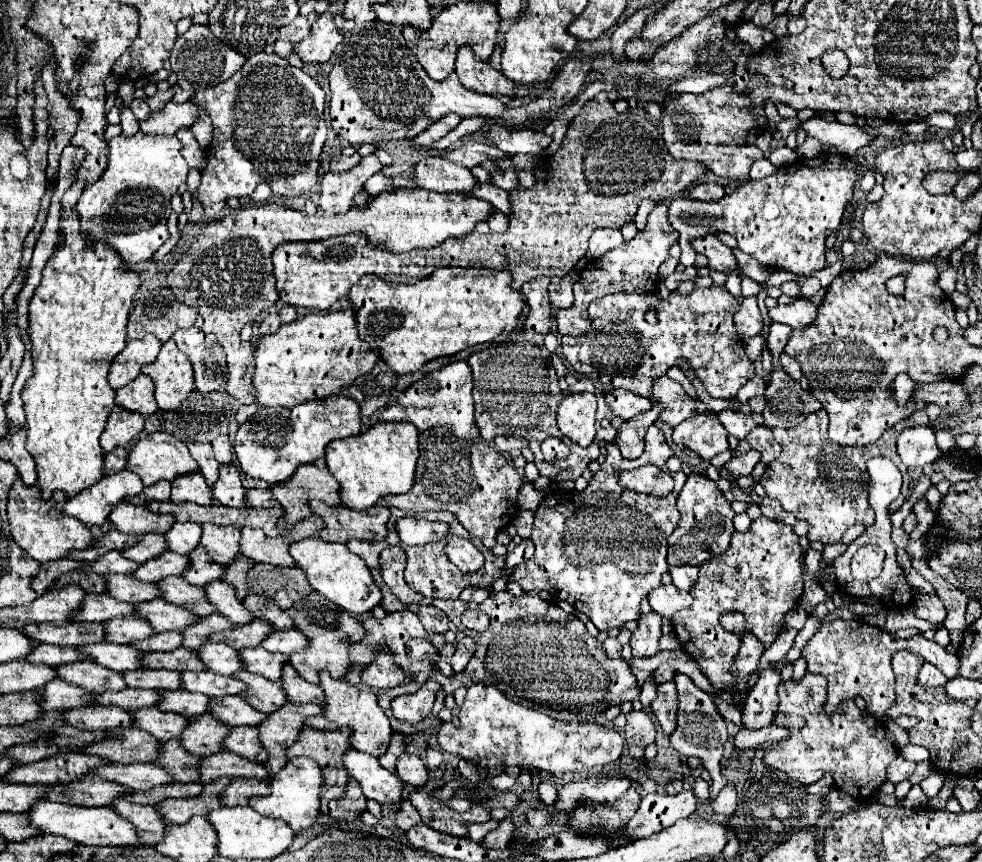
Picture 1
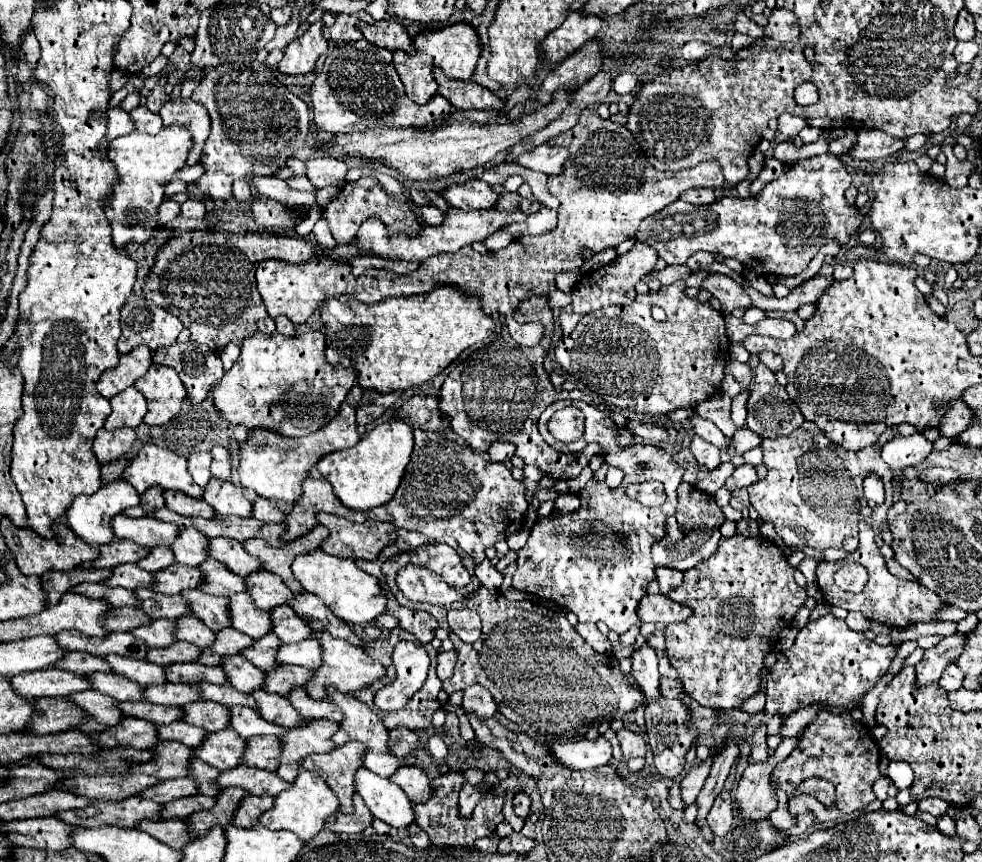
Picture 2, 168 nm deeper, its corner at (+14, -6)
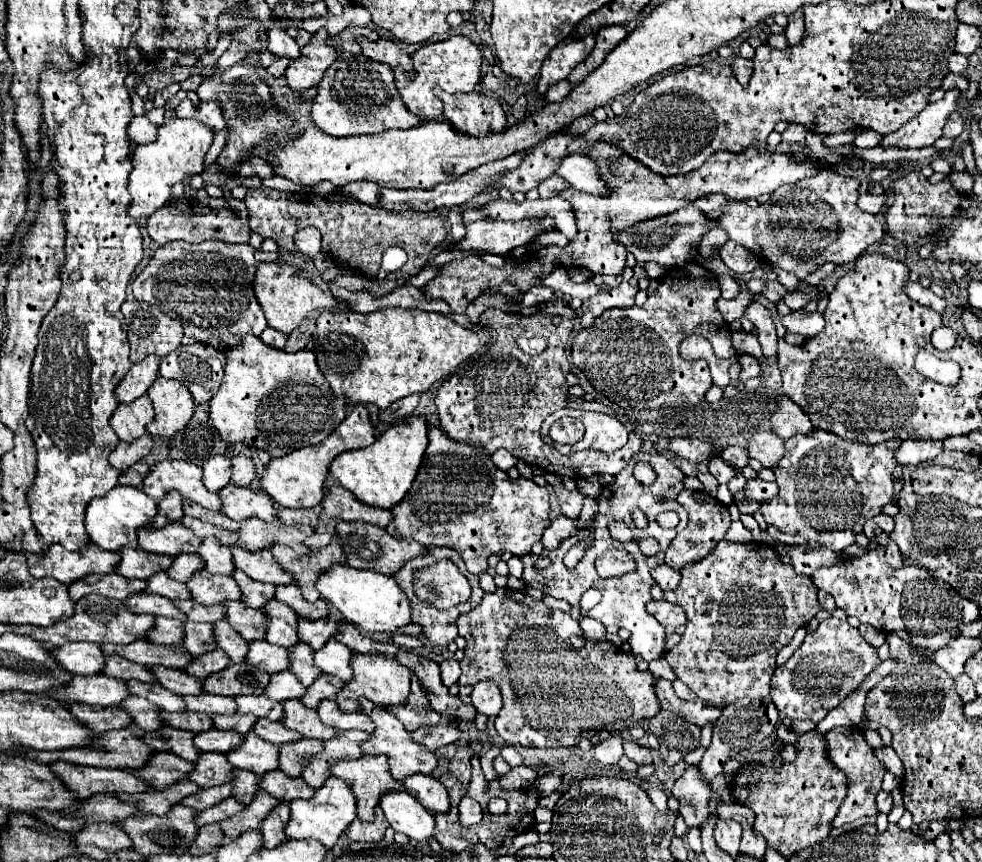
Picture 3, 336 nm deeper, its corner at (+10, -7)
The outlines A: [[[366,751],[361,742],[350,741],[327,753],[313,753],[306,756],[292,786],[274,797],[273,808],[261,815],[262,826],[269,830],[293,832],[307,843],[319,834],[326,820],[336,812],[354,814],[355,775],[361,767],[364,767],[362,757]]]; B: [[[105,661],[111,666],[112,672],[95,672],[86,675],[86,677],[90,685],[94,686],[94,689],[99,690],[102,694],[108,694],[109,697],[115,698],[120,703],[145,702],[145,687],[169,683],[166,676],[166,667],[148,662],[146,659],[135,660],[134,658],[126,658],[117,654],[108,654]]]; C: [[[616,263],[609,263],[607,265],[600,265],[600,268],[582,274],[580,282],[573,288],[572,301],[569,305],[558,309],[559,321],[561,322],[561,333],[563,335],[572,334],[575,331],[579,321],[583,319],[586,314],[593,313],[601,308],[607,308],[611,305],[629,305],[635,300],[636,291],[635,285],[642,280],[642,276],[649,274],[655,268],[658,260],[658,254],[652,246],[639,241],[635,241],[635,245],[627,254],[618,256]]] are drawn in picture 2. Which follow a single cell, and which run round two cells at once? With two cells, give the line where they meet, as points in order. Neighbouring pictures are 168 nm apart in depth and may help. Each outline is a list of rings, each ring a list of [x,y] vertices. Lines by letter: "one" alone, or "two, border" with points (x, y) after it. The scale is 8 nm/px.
A: two, border (301, 768), (317, 772), (338, 798), (339, 810)
B: two, border (112, 671), (137, 681), (144, 687)
C: one

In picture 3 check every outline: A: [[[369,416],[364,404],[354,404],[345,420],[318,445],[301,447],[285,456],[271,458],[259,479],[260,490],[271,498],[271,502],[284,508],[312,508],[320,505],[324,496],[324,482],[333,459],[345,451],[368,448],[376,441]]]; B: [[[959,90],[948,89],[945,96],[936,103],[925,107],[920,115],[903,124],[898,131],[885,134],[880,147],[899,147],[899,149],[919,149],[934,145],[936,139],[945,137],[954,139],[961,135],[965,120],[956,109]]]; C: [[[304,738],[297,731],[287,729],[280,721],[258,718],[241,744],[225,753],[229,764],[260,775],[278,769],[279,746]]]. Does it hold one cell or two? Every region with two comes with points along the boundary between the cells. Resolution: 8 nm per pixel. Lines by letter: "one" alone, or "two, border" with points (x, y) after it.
A: one
B: two, border (955, 111), (946, 119), (941, 129), (942, 135)
C: two, border (251, 730), (263, 739), (273, 742), (278, 746)

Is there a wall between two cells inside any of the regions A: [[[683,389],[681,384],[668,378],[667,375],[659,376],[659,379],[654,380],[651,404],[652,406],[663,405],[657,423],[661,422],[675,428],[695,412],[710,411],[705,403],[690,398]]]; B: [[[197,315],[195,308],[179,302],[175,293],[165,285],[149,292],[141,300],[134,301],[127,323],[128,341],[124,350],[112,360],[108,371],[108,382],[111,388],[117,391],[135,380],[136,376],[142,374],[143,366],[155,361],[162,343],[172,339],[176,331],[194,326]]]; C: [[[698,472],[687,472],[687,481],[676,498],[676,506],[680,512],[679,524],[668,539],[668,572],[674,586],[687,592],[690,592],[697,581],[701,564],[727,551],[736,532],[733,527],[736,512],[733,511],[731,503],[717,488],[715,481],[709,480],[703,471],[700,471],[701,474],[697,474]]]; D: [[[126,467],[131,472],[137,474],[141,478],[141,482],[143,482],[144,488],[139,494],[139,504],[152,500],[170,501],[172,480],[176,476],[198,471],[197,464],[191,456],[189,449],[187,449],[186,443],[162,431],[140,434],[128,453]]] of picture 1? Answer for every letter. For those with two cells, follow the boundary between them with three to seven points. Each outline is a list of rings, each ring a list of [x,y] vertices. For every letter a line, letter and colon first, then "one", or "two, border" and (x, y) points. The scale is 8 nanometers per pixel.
A: one
B: two, border (128, 339), (141, 338), (145, 335), (153, 334), (161, 343)
C: two, border (670, 567), (687, 564), (698, 568)
D: two, border (171, 482), (166, 479), (159, 479), (155, 483), (144, 487)

